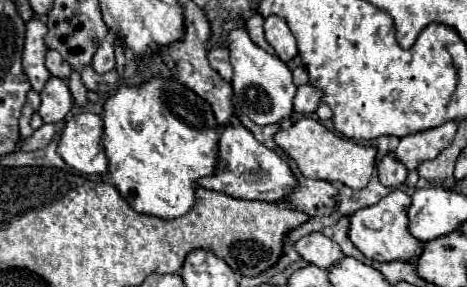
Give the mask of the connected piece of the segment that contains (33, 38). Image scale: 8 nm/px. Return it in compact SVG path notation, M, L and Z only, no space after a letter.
M33 17L27 23L27 35L25 35L25 49L23 49L23 71L29 77L29 83L35 91L41 91L45 81L51 77L45 67L45 33L47 27L41 19Z

